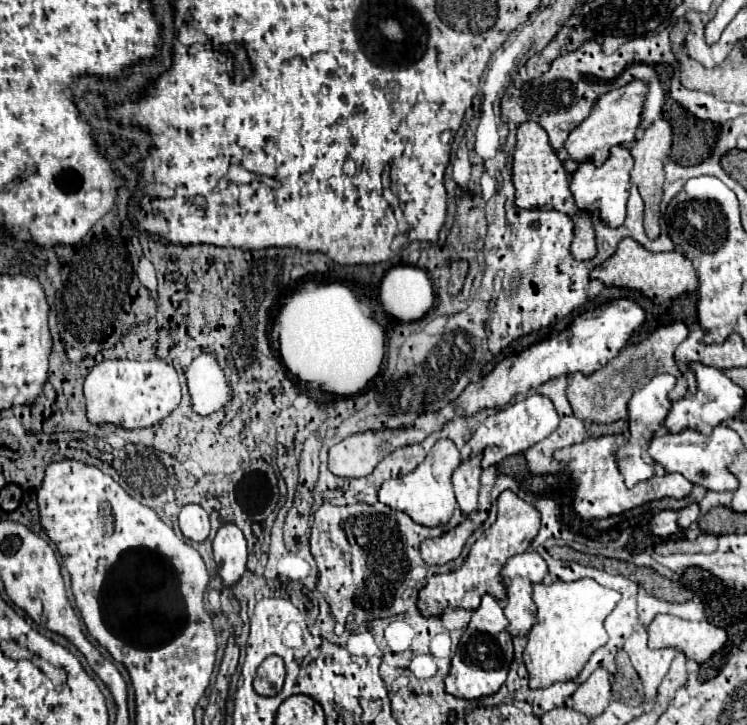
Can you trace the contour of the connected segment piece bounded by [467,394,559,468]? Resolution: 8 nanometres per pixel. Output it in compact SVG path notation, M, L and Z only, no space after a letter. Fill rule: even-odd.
M533 394L533 396L525 398L523 402L515 402L515 404L507 406L495 414L487 416L479 424L479 428L471 432L471 438L467 440L467 444L471 446L473 456L481 454L481 458L483 458L481 466L487 468L487 466L499 464L507 456L521 454L527 448L531 448L533 444L551 436L557 430L557 424L559 424L559 418L557 418L557 412L555 412L551 400L545 396Z

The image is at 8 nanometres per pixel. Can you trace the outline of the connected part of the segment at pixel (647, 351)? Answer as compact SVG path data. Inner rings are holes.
M675 322L669 326L657 328L641 344L625 346L619 352L619 356L615 356L611 362L607 362L607 366L599 368L595 374L591 374L591 376L583 376L581 372L571 374L565 392L567 392L567 400L573 408L575 418L579 418L583 422L601 422L601 424L611 424L611 422L625 418L627 416L627 400L631 398L631 394L635 390L639 390L641 386L645 386L655 374L661 374L661 372L673 374L677 378L679 398L683 398L687 392L687 382L675 366L673 352L677 348L677 344L683 342L685 338L687 338L687 326L683 322Z

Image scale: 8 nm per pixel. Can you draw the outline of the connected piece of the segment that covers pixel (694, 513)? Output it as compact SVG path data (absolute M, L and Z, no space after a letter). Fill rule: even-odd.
M689 504L687 508L683 508L683 510L679 510L679 518L677 518L677 522L679 522L679 528L687 528L691 522L695 522L699 518L699 506L697 504Z

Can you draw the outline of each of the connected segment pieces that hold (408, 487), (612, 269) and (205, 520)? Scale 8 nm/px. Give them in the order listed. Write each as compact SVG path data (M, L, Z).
M441 438L411 474L397 476L381 484L379 502L387 504L393 510L405 512L407 516L411 516L413 522L421 526L447 524L449 518L453 516L453 510L457 508L453 486L451 486L451 474L459 464L461 464L461 458L459 458L457 446L449 438Z
M623 238L615 250L615 254L603 262L603 266L597 266L591 270L593 280L601 280L605 286L619 286L619 288L631 288L653 300L655 304L663 305L681 296L683 292L697 288L697 276L691 266L691 262L681 252L647 252L643 246L639 246L633 238Z
M187 504L179 514L179 528L185 538L193 542L203 542L209 536L209 516L201 506Z

